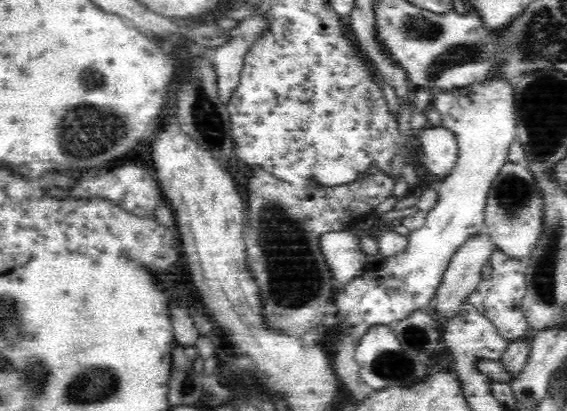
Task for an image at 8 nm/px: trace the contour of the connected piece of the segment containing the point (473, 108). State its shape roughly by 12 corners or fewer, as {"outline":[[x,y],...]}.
{"outline":[[512,79],[435,93],[457,161],[402,254],[334,308],[358,341],[429,309],[515,138]]}

